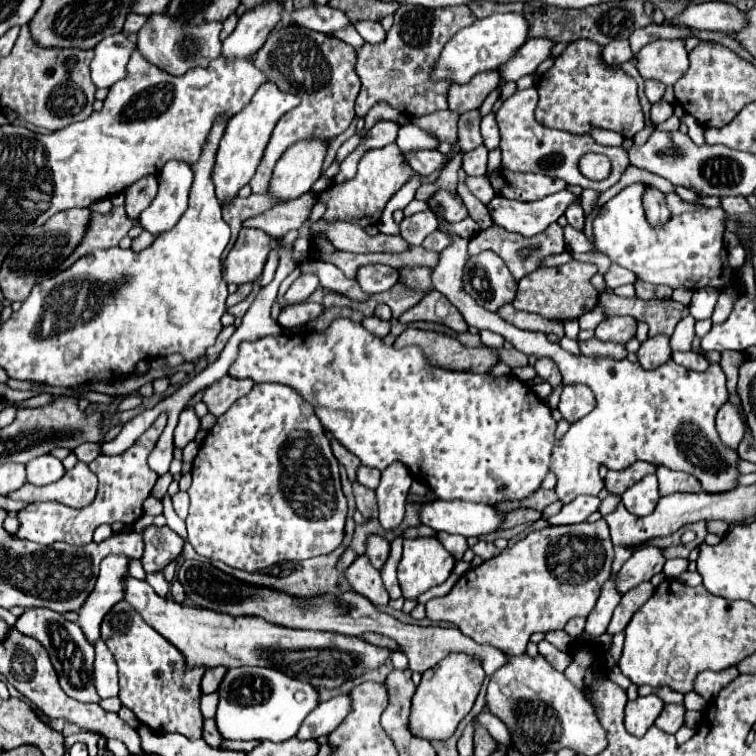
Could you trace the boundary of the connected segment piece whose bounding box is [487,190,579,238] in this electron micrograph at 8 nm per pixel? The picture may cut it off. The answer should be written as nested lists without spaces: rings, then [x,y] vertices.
[[[569,190],[555,192],[539,202],[511,202],[509,198],[495,196],[487,208],[491,220],[497,226],[503,226],[507,232],[515,232],[521,236],[535,236],[547,230],[549,224],[557,222],[557,218],[567,210],[571,202],[579,200]]]

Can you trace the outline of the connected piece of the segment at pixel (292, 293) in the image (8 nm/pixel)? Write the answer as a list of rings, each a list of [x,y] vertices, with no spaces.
[[[301,274],[287,290],[285,298],[287,304],[295,304],[295,302],[303,302],[309,298],[309,294],[313,294],[313,290],[319,286],[319,278],[315,274]]]

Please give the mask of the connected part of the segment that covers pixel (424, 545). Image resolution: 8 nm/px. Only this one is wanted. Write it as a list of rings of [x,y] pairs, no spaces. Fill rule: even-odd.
[[[405,538],[403,558],[397,566],[397,578],[403,598],[419,598],[425,590],[443,584],[455,566],[455,558],[437,538]]]

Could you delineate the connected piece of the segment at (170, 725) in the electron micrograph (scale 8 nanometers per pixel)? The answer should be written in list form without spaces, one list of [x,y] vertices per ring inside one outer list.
[[[125,600],[115,604],[103,618],[101,638],[109,644],[109,650],[119,666],[121,704],[133,710],[137,720],[151,730],[177,732],[189,740],[199,740],[203,726],[203,716],[199,710],[199,678],[205,670],[183,670],[179,650],[159,636]]]

